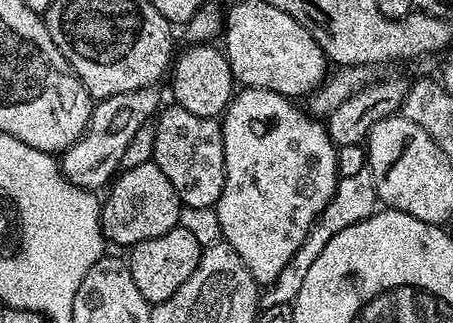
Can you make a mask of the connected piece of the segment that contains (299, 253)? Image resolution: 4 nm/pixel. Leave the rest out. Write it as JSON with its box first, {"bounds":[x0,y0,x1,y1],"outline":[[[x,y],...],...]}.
{"bounds":[261,166,379,307],"outline":[[[364,166],[360,173],[353,174],[352,177],[339,178],[334,196],[322,210],[322,215],[312,225],[308,237],[304,237],[304,245],[300,245],[300,249],[296,251],[292,261],[288,261],[288,265],[280,271],[280,277],[276,277],[276,281],[261,292],[261,306],[271,307],[281,303],[293,304],[295,297],[304,286],[304,277],[308,277],[308,269],[312,269],[312,261],[316,261],[316,257],[320,257],[320,253],[324,253],[328,241],[332,241],[332,237],[336,237],[336,233],[348,229],[348,225],[356,225],[360,221],[372,217],[379,207],[378,191],[374,187],[374,178],[369,166]]]}

